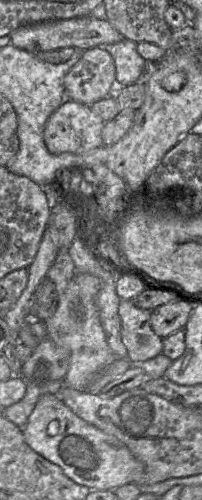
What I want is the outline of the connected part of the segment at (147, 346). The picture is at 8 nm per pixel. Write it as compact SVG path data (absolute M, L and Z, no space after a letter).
M121 299L118 313L122 342L132 364L140 365L162 353L163 339L151 327L151 310L140 309L131 300Z

